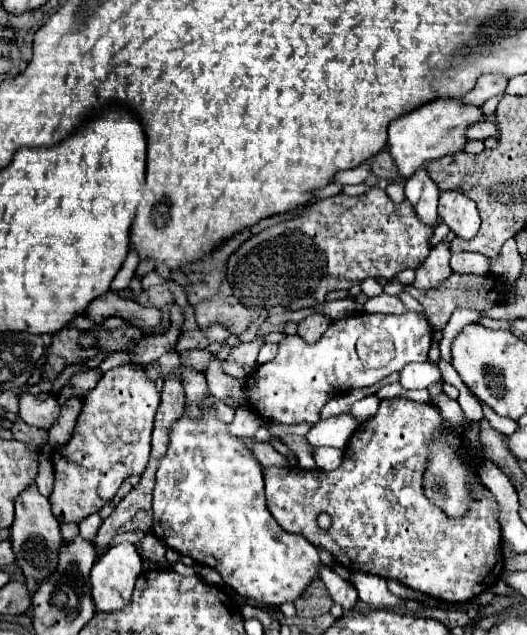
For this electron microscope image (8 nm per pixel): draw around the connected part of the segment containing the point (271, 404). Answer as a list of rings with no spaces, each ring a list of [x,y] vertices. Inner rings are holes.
[[[405,311],[403,315],[355,313],[333,321],[315,343],[289,335],[279,343],[277,357],[259,365],[259,369],[247,377],[251,389],[249,405],[263,419],[277,423],[317,423],[323,405],[331,397],[357,387],[375,385],[411,361],[427,361],[432,337],[433,329],[427,319],[414,311]]]

